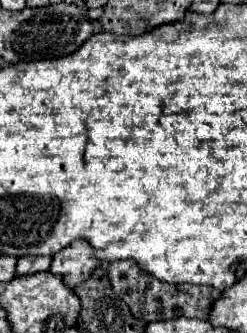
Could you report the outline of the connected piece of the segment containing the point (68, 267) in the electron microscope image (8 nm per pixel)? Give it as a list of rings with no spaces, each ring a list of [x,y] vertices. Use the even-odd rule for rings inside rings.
[[[76,240],[68,248],[54,254],[50,272],[62,276],[64,282],[74,288],[84,282],[92,270],[100,268],[100,264],[102,262],[94,256],[92,246],[88,246],[86,240]]]

